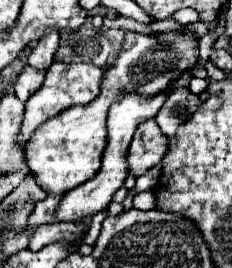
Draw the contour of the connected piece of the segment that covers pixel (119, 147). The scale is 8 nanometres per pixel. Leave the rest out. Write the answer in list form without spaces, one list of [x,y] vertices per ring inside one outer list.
[[[130,92],[130,94],[122,94],[122,98],[110,106],[110,112],[108,112],[108,144],[106,144],[106,150],[102,154],[102,168],[98,170],[98,174],[76,186],[74,190],[70,190],[66,196],[62,196],[60,200],[60,206],[56,210],[56,222],[76,222],[76,220],[82,220],[86,216],[92,216],[100,210],[104,210],[112,196],[116,194],[116,190],[120,186],[124,186],[124,180],[128,176],[128,168],[126,168],[126,152],[128,152],[128,146],[130,146],[130,140],[134,136],[134,130],[146,122],[146,120],[152,120],[158,110],[162,108],[162,104],[166,102],[166,96],[168,92],[158,92],[158,96],[142,96],[140,92]]]

